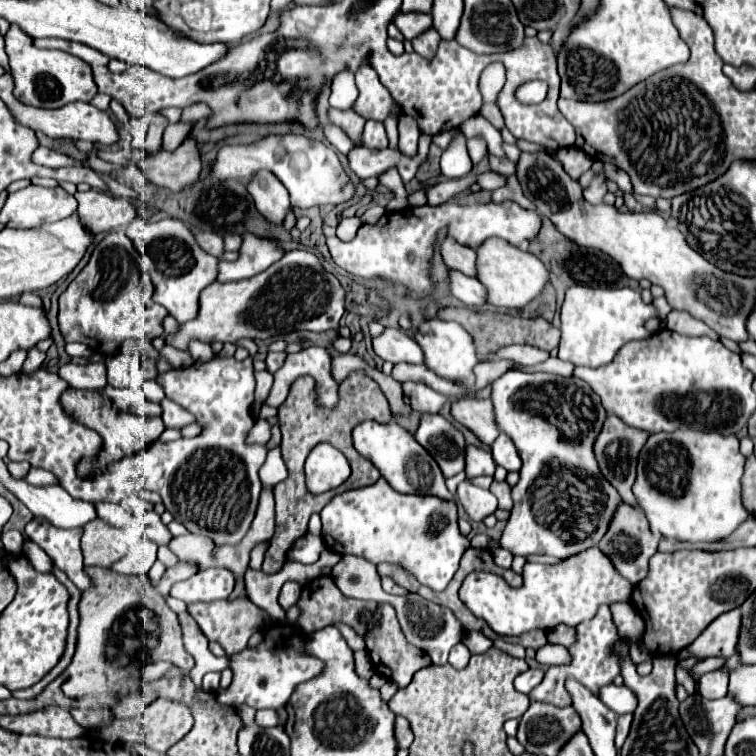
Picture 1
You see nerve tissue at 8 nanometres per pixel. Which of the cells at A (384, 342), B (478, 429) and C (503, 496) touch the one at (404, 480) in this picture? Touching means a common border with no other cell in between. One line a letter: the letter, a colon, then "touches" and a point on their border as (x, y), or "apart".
A: apart
B: apart
C: apart

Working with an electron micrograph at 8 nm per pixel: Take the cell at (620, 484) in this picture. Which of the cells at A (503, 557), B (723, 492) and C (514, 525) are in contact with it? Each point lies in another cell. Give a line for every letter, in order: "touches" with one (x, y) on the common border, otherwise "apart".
A: apart
B: touches (635, 471)
C: touches (598, 466)

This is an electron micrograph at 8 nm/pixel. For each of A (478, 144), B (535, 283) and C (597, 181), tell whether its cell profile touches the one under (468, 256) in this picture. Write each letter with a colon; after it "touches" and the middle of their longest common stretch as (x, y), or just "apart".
A: apart
B: touches (476, 262)
C: apart

